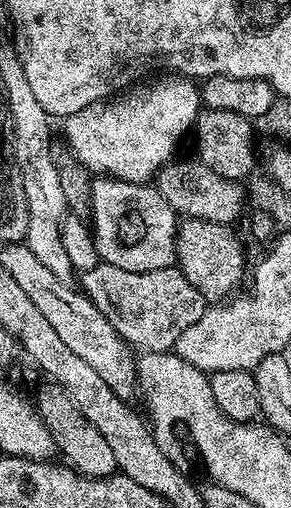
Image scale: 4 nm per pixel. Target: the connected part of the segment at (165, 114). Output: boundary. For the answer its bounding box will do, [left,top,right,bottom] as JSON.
[64,73,202,183]

